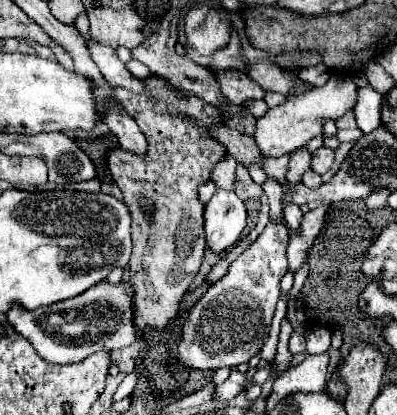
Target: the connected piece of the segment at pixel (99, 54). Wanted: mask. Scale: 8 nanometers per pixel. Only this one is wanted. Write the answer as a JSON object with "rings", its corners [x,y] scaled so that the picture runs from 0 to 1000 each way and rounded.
{"rings":[[[222,96],[222,116],[227,116],[227,130],[232,130],[232,145],[247,154],[257,183],[267,188],[267,198],[277,207],[287,207],[287,212],[292,207],[312,207],[312,212],[322,212],[332,222],[353,222],[358,217],[358,193],[338,188],[317,169],[317,159],[297,145],[297,135],[292,135],[292,125],[282,116],[252,111],[252,106],[227,101],[227,96]]]}

